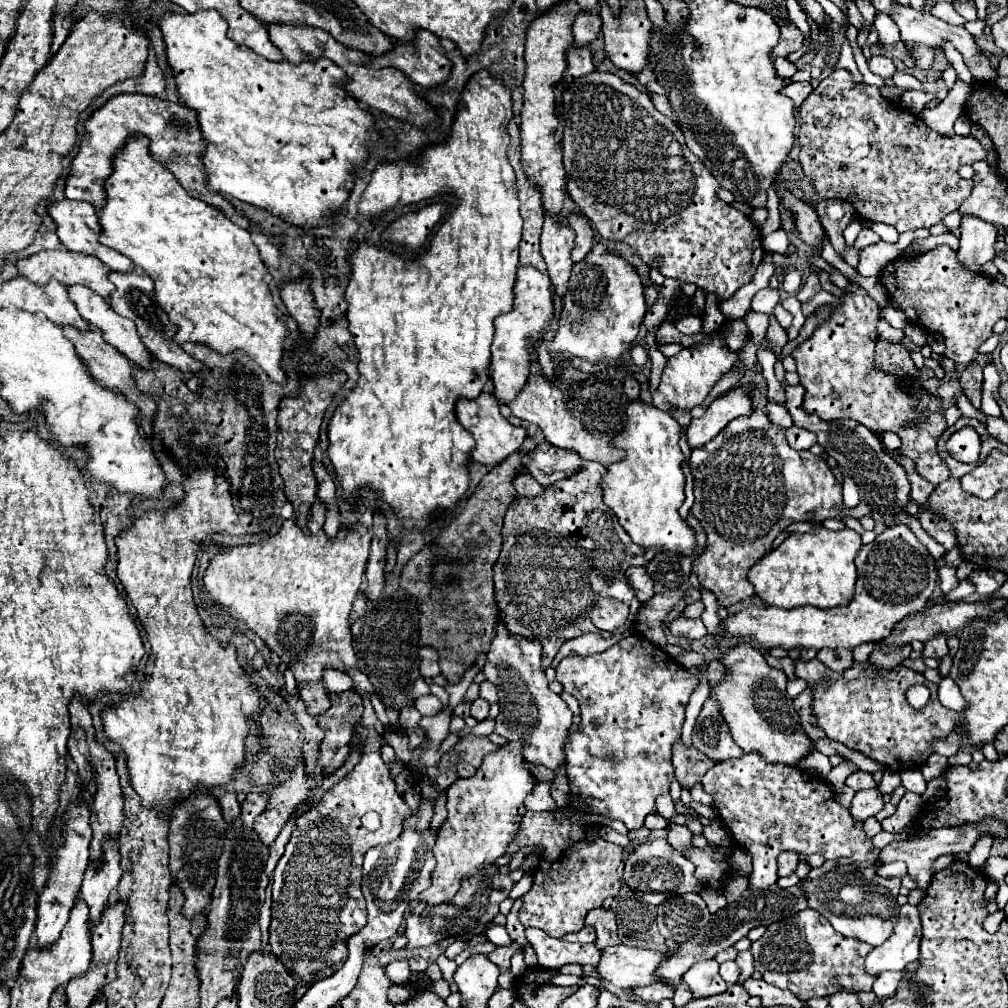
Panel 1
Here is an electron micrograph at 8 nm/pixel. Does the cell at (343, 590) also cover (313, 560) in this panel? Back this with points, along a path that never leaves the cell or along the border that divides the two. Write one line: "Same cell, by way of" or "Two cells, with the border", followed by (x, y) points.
Same cell, by way of (337, 582)

